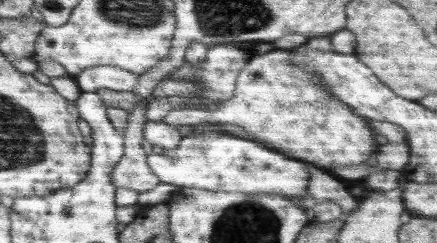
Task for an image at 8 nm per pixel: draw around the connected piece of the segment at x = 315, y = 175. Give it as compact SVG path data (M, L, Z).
M308 166L309 168L309 188L307 194L315 202L327 202L330 200L339 204L343 211L344 217L348 217L355 211L358 203L351 194L345 189L345 186L339 180L323 174L319 168Z

